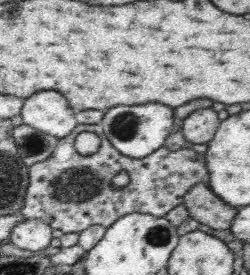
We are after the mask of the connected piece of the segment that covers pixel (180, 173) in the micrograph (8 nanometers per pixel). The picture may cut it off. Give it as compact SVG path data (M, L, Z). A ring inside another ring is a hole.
M78 123L67 137L58 140L49 159L28 166L28 170L30 180L20 213L27 220L41 220L63 234L79 234L93 225L109 229L125 214L141 213L163 218L183 204L185 194L194 185L209 183L205 156L193 148L170 150L163 146L147 157L129 158L113 147L100 124ZM84 131L101 137L99 151L93 155L81 155L75 149L75 137ZM122 171L129 175L129 183L125 187L116 187L113 178Z

